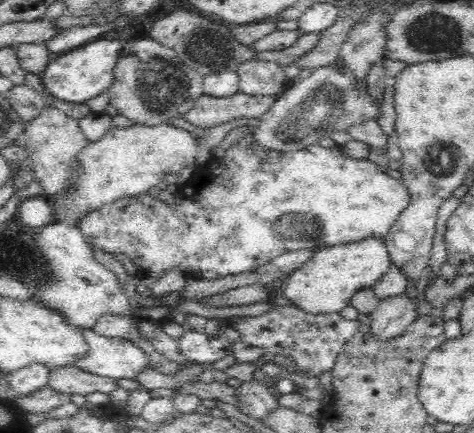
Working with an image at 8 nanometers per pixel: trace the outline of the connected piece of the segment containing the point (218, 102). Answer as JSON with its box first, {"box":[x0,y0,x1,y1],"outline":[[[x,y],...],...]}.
{"box":[184,93,277,129],"outline":[[[235,93],[231,96],[216,97],[204,94],[197,100],[195,106],[184,114],[184,118],[191,125],[202,129],[213,128],[243,116],[260,119],[276,100],[277,95],[251,96]]]}

